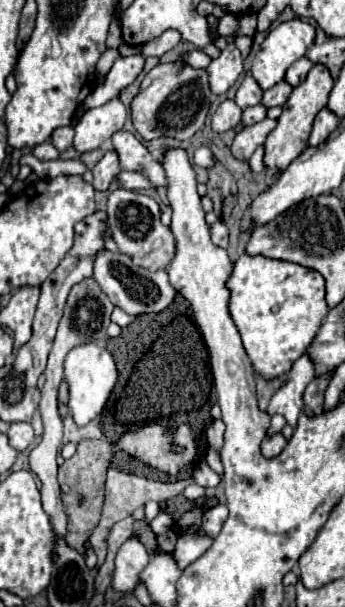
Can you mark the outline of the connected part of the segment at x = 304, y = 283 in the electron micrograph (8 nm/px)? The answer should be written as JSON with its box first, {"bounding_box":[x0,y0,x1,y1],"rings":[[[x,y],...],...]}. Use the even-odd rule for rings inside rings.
{"bounding_box":[228,255,328,379],"rings":[[[240,255],[228,279],[230,315],[242,337],[242,345],[262,379],[276,379],[290,371],[292,363],[310,347],[322,319],[328,313],[324,277],[308,267],[268,257]]]}

